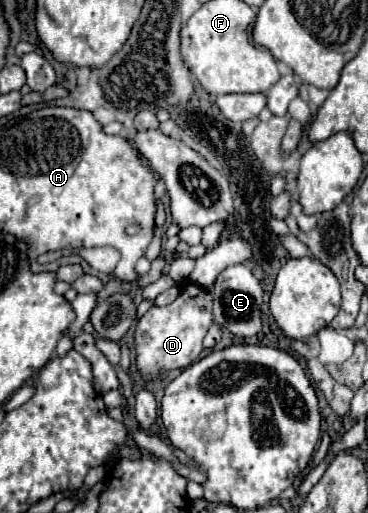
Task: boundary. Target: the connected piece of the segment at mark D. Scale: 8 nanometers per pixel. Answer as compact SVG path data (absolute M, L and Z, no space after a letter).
M185 281L177 299L165 307L151 307L137 322L134 333L136 364L146 382L155 381L171 369L185 369L195 363L203 351L203 337L213 323L213 293L191 281Z

